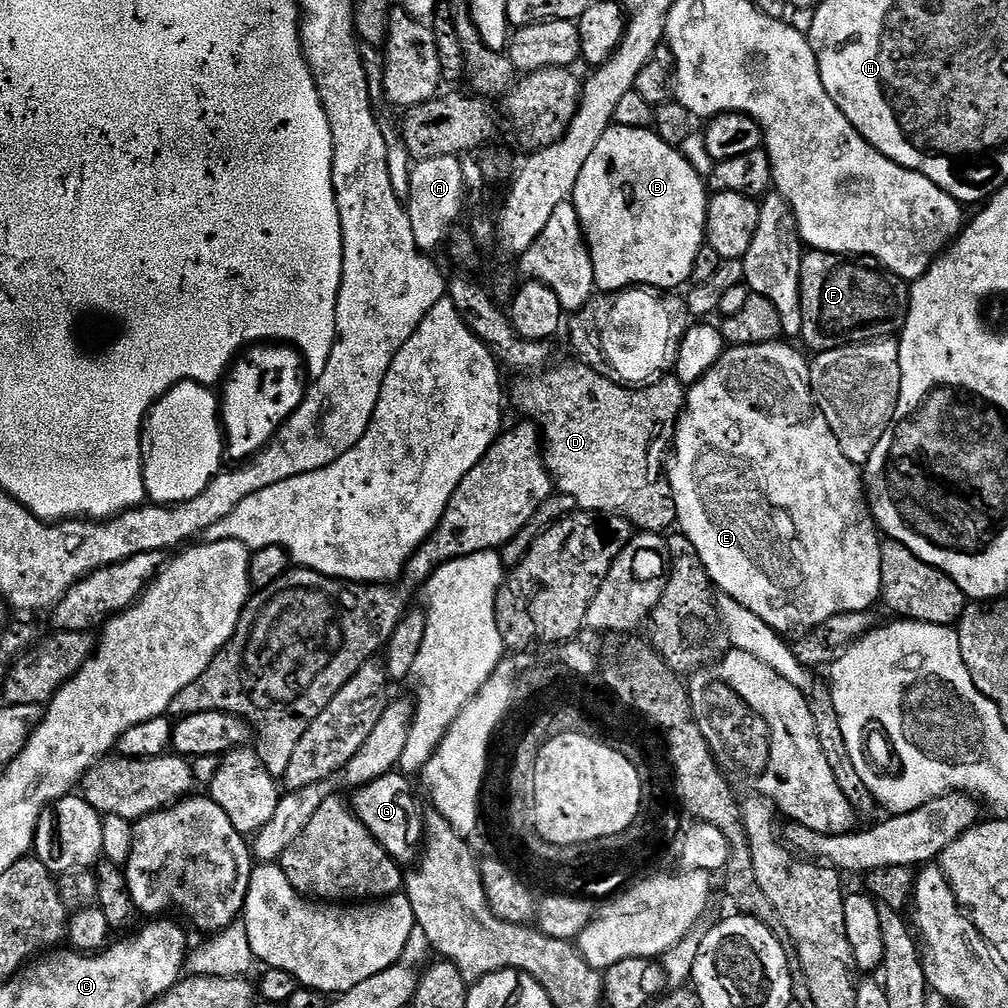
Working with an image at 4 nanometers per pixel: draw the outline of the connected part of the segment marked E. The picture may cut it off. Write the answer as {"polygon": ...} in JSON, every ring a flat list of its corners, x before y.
{"polygon":[[788,342,771,344,738,344,725,347,720,361,708,373,687,389,684,398,684,410,676,422,674,448,676,444,676,461,671,461,666,475,676,507,676,524,690,542,694,542,694,550,698,550,698,558,708,571,713,585,723,595,734,598,746,610,758,614,763,620,781,634,788,632,804,632,815,630,830,618,841,616,847,612,867,612,872,603,880,600,882,586,882,543,881,533,876,526,876,519,866,499,866,485,862,472,857,465,842,454,842,446,838,446,838,438,834,430,830,430,830,422,826,422,820,411,815,396,812,395,810,378,808,377,809,361,804,360,800,352,795,352]]}

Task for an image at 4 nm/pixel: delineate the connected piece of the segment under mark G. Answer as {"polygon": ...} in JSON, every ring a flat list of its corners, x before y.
{"polygon":[[393,770,388,775,365,784,363,788,355,789,353,796,356,797,352,804,350,800,351,811,355,812,362,826,366,826,375,841,402,866,417,859,416,846,410,836,420,832,420,812,416,809,416,796,412,793,412,784,408,780,411,779,407,775]]}

